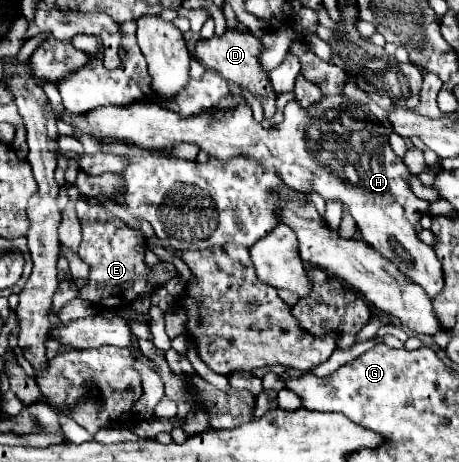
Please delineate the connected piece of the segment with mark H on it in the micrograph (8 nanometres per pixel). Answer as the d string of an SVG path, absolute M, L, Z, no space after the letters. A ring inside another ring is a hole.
M323 95L311 107L301 107L295 99L285 105L285 119L273 127L263 129L261 123L253 119L249 105L239 105L229 111L205 111L199 119L179 119L173 111L163 111L163 107L155 107L149 103L133 103L131 107L101 107L101 111L91 111L91 115L71 115L69 111L61 113L61 119L75 125L89 135L119 135L121 139L135 143L137 147L147 149L161 149L161 147L175 147L183 141L195 141L203 151L217 159L229 159L231 155L255 155L255 159L263 159L267 167L275 167L287 183L287 187L299 187L303 193L317 191L325 201L339 199L343 209L353 215L357 221L357 229L363 235L363 241L377 249L385 259L393 261L399 271L413 283L417 283L429 299L437 297L443 291L443 271L439 267L439 259L435 259L435 251L421 243L415 231L415 223L419 223L421 215L427 213L429 203L415 197L407 185L407 177L411 175L409 169L403 165L401 157L389 145L389 129L377 121L375 117L353 117L347 113L349 99L345 95Z

